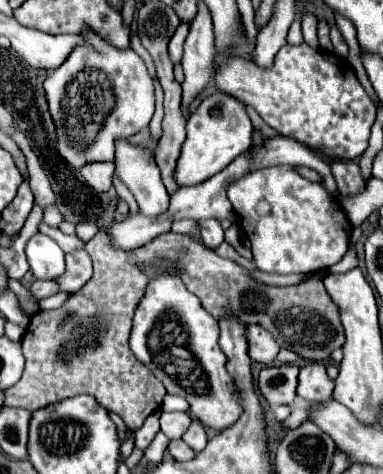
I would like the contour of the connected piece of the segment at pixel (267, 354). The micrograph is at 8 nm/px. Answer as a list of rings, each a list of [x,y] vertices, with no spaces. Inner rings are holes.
[[[247,326],[247,344],[249,358],[259,364],[271,364],[279,352],[279,344],[261,326]]]

